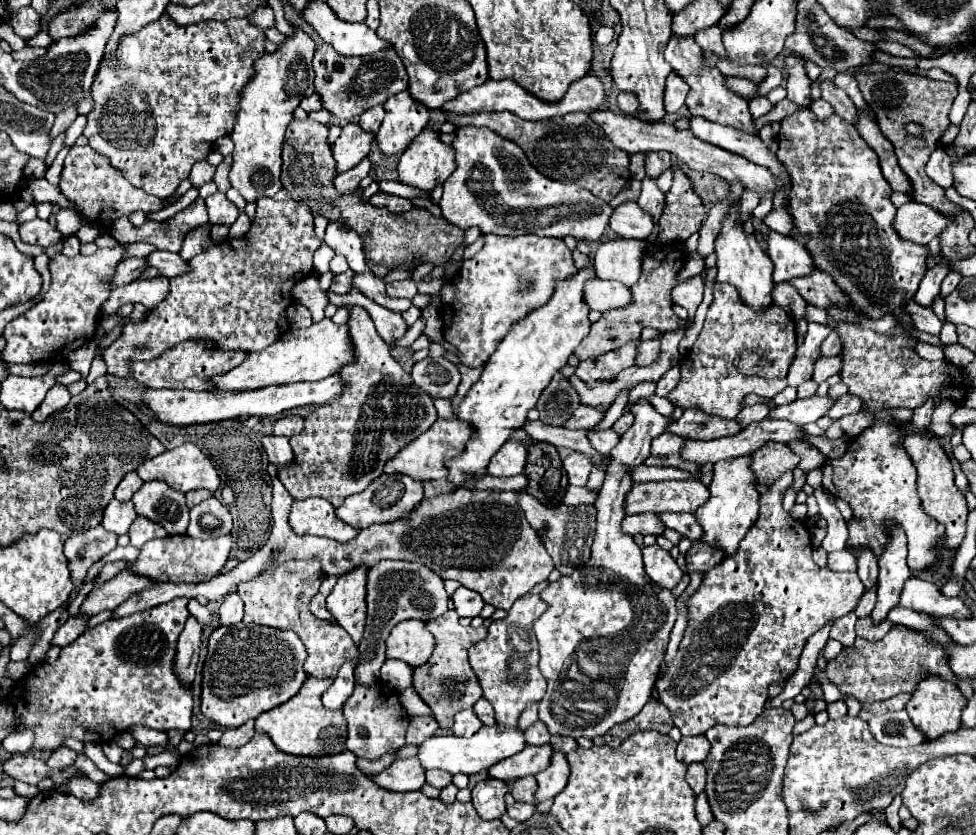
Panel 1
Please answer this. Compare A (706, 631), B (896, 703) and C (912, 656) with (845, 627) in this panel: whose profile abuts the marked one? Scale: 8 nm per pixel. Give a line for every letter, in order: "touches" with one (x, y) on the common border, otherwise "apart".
A: touches (842, 615)
B: apart
C: touches (851, 642)

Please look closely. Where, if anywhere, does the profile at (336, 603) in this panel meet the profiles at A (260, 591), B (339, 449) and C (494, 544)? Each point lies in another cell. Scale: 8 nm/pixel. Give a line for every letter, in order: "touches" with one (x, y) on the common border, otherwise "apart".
A: touches (346, 632)
B: apart
C: touches (353, 570)

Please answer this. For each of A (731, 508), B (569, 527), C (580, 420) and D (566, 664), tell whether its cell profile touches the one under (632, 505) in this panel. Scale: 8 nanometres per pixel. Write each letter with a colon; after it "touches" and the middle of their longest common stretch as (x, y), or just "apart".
A: touches (705, 502)
B: apart
C: apart
D: touches (623, 499)

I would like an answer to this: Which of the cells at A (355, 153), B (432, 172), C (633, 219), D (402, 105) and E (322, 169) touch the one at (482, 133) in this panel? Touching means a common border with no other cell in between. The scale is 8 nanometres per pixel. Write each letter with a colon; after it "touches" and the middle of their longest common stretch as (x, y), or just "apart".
A: apart
B: touches (454, 162)
C: touches (609, 218)
D: apart
E: touches (452, 223)

